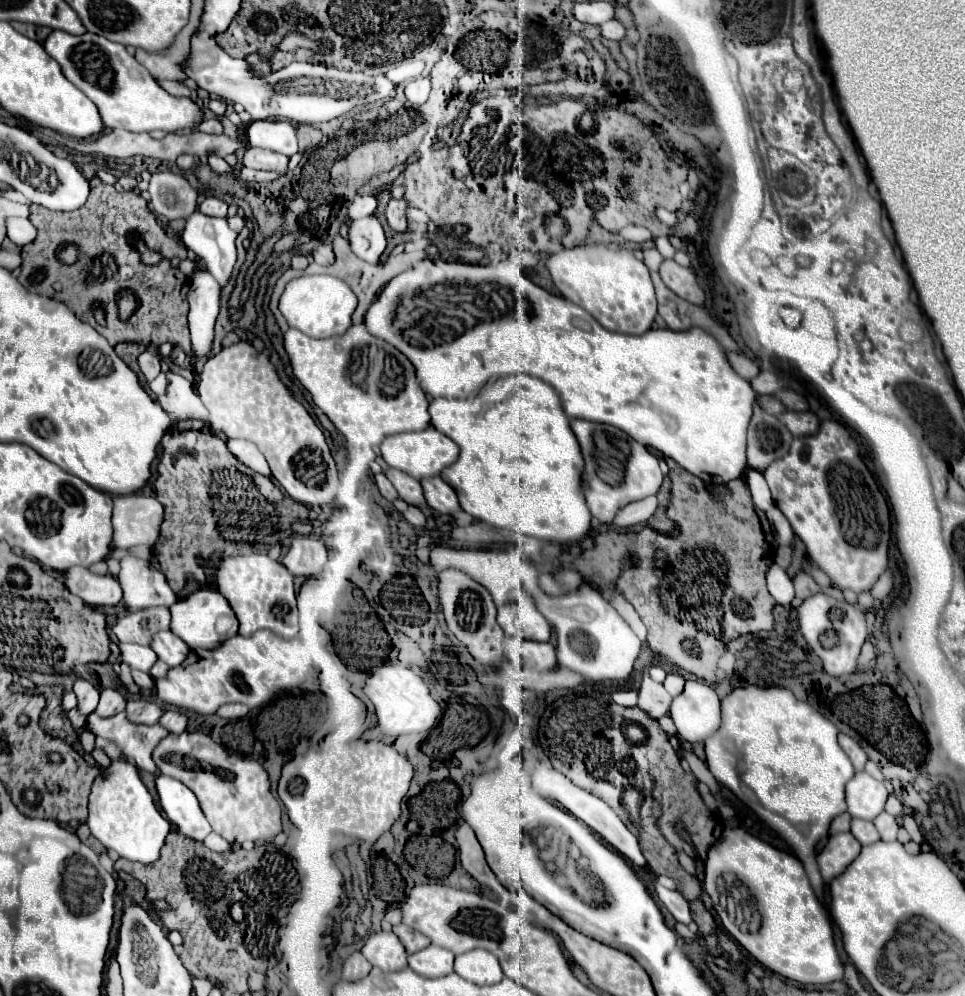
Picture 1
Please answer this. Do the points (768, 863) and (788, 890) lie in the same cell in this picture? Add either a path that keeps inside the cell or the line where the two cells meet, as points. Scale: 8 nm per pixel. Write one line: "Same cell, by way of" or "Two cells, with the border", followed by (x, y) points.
Same cell, by way of (771, 878)

